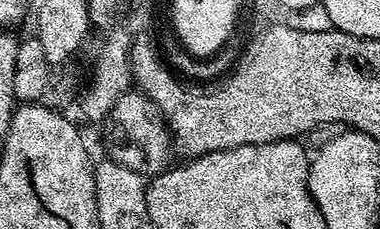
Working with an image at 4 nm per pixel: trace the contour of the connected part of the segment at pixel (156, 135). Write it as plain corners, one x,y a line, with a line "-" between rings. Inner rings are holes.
131,91
120,95
112,107
108,118
110,125
109,160
143,175
157,175
171,164
172,138
157,109
141,91

